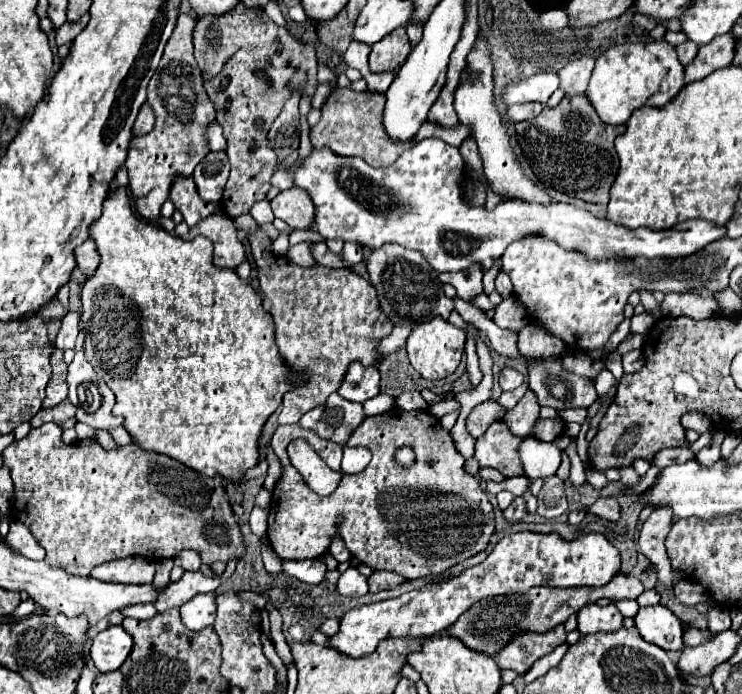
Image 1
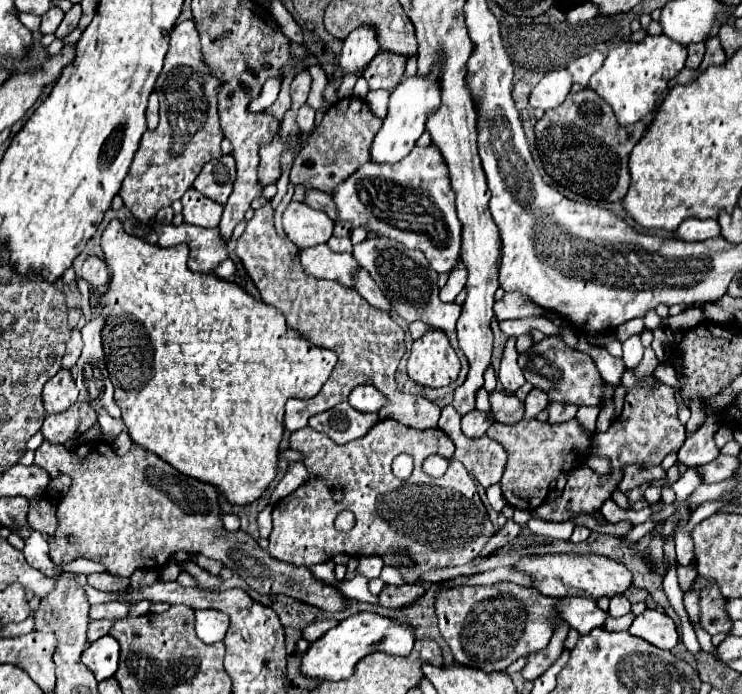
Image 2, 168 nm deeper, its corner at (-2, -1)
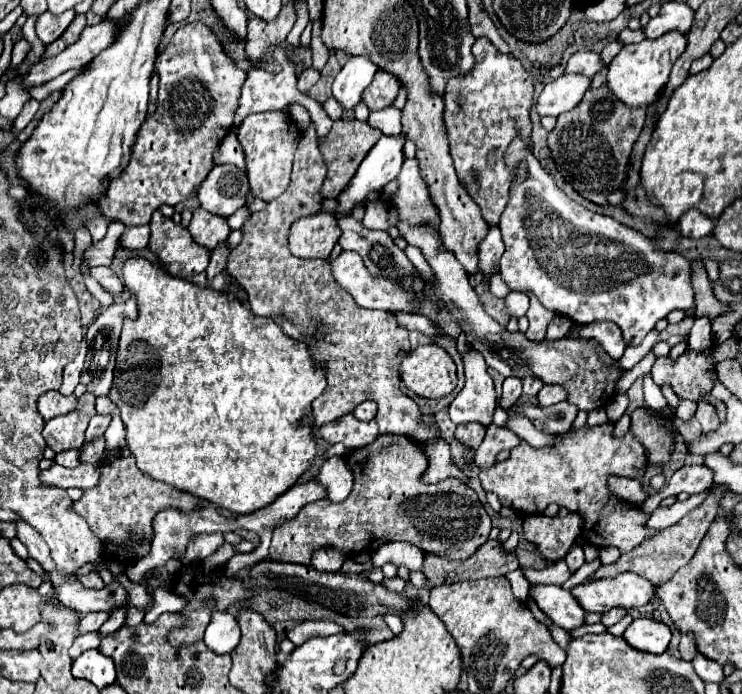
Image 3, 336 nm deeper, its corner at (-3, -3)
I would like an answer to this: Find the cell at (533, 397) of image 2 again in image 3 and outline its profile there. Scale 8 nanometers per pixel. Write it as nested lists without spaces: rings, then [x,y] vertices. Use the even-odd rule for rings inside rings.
[[[544,385],[538,393],[538,401],[540,401],[540,407],[548,407],[548,405],[554,405],[554,403],[560,403],[566,399],[566,389],[562,385]]]

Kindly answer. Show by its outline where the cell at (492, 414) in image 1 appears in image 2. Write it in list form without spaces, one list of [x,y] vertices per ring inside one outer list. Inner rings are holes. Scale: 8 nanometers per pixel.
[[[471,411],[467,415],[463,415],[461,419],[461,429],[467,437],[471,439],[477,439],[477,437],[483,437],[485,431],[495,423],[495,417],[491,411]]]

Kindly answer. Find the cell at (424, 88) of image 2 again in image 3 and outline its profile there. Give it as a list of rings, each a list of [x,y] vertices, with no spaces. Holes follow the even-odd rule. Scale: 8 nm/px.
[[[380,137],[378,143],[368,151],[364,161],[360,163],[356,177],[348,183],[348,189],[336,197],[338,207],[334,211],[334,217],[348,217],[356,205],[364,205],[368,193],[380,191],[386,183],[398,177],[400,167],[404,163],[404,137]]]

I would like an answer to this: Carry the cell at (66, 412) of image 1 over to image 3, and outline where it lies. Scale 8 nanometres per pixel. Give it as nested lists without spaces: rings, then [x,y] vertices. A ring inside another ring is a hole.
[[[84,393],[72,413],[54,417],[46,423],[42,435],[50,449],[60,453],[66,449],[80,449],[84,445],[84,431],[88,421],[96,415],[94,399],[96,397],[92,393]]]

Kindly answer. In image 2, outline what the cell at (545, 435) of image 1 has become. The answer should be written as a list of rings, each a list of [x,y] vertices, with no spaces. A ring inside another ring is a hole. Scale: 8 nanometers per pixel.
[[[523,419],[517,425],[495,423],[493,427],[489,427],[487,437],[501,443],[507,451],[507,465],[501,477],[501,489],[507,503],[527,511],[539,507],[545,501],[549,485],[561,471],[573,471],[579,463],[585,463],[591,447],[591,439],[581,429],[577,419],[557,425],[541,423],[537,419]]]

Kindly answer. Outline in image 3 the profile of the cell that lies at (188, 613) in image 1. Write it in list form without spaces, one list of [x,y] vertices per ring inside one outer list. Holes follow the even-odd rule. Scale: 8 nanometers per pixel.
[[[214,613],[204,633],[204,643],[216,655],[230,655],[240,643],[238,621],[230,613]]]

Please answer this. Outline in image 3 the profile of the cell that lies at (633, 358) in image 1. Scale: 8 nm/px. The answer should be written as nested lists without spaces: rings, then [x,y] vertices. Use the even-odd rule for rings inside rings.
[[[688,349],[684,355],[680,355],[676,361],[672,361],[670,357],[658,357],[650,375],[654,379],[654,383],[658,387],[662,385],[670,385],[672,391],[680,397],[680,399],[690,399],[690,401],[700,401],[700,399],[706,399],[708,403],[712,403],[716,407],[717,414],[720,423],[723,424],[726,420],[726,406],[721,401],[716,401],[712,397],[712,387],[714,387],[714,381],[716,381],[716,361],[712,359],[712,349],[706,349],[706,351],[692,351]]]

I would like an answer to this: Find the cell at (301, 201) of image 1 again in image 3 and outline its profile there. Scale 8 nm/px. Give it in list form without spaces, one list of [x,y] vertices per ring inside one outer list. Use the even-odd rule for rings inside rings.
[[[318,213],[294,221],[290,229],[290,251],[304,259],[328,259],[340,239],[340,227],[332,213]]]

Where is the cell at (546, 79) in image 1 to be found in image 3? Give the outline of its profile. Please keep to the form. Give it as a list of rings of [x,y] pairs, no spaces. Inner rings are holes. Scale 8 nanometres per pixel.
[[[560,75],[556,81],[548,83],[538,101],[536,101],[536,109],[538,115],[554,115],[558,117],[560,113],[566,113],[570,109],[574,109],[580,99],[584,97],[584,93],[590,87],[590,79],[588,77],[580,77],[580,75]]]

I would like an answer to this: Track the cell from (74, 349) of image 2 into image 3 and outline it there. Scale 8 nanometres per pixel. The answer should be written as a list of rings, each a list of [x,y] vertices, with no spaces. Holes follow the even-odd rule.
[[[82,341],[80,353],[64,369],[64,381],[62,381],[62,387],[60,387],[62,395],[72,395],[74,389],[76,389],[76,385],[80,383],[80,373],[84,369],[84,357],[86,357],[86,345]]]

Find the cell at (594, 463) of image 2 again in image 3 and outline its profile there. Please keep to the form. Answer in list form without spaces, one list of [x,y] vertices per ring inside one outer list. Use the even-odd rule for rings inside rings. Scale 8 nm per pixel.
[[[612,477],[610,479],[610,489],[616,493],[616,495],[620,495],[622,499],[626,499],[626,501],[632,501],[632,503],[642,503],[646,497],[648,497],[648,493],[644,491],[644,487],[640,485],[640,483],[636,483],[634,479],[620,479],[620,477]]]

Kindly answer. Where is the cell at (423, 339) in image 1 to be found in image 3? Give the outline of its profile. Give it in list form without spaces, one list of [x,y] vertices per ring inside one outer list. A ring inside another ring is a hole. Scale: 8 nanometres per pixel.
[[[436,343],[422,345],[400,361],[398,377],[412,393],[426,399],[442,399],[456,387],[456,365]]]

